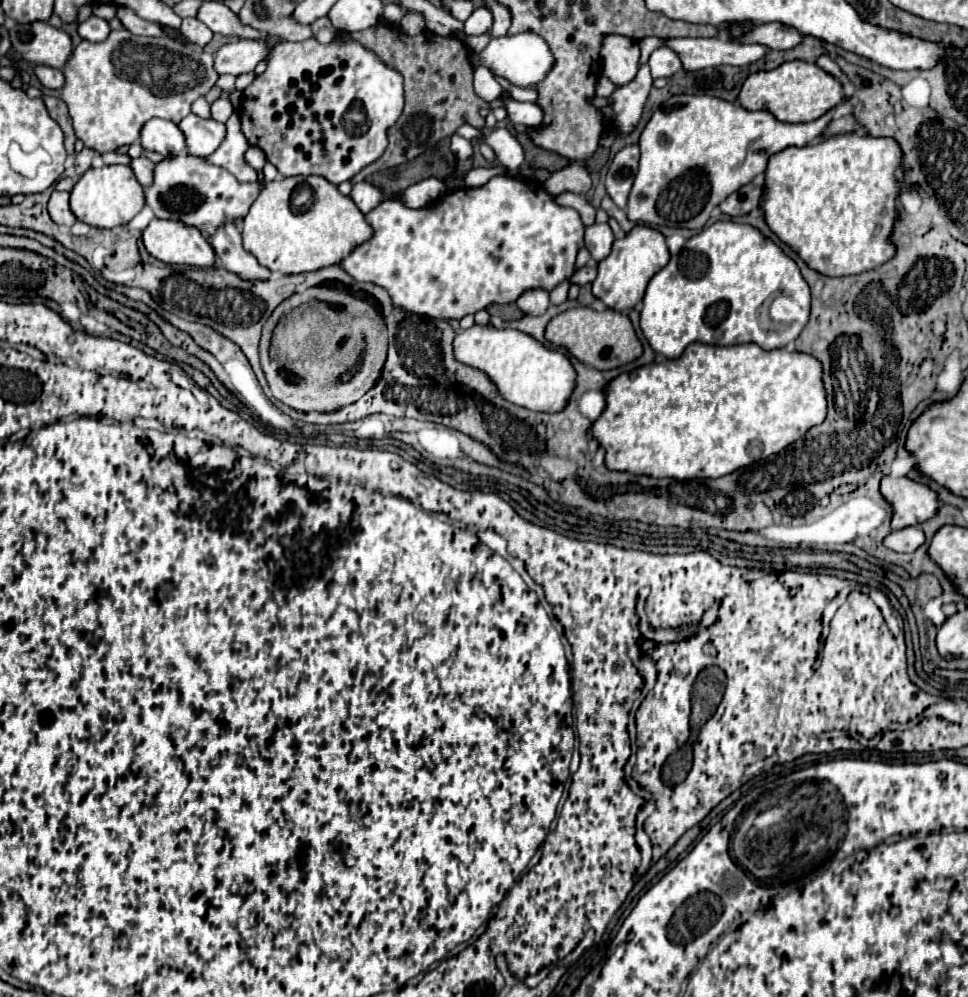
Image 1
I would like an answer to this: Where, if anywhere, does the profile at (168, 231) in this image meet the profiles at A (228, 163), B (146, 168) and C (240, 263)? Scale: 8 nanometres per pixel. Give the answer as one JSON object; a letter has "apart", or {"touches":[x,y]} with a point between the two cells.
{"A":"apart","B":"apart","C":{"touches":[214,251]}}

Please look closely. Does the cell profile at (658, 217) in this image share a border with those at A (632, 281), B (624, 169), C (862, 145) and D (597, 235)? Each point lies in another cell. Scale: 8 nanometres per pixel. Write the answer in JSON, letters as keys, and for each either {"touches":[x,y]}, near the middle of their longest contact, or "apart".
{"A":{"touches":[646,224]},"B":{"touches":[635,175]},"C":{"touches":[784,149]},"D":"apart"}

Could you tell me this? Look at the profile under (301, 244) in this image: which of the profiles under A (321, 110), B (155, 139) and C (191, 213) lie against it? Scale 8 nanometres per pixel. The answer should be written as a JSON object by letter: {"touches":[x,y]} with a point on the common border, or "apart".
{"A":{"touches":[312,175]},"B":"apart","C":{"touches":[255,199]}}

